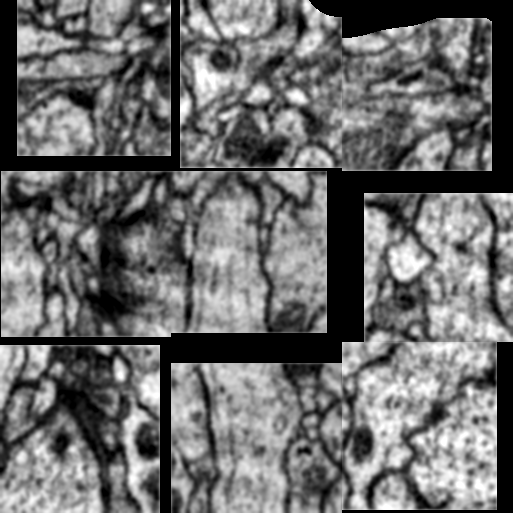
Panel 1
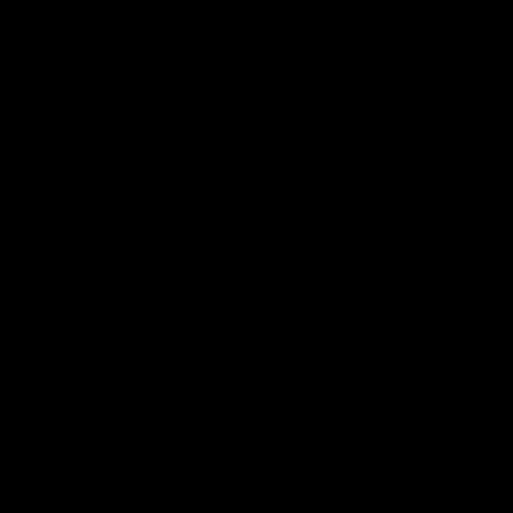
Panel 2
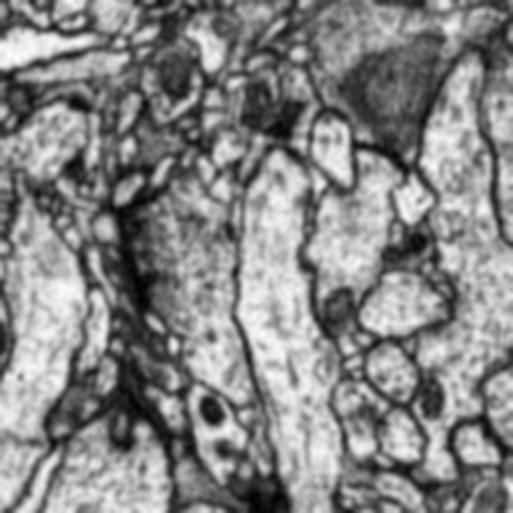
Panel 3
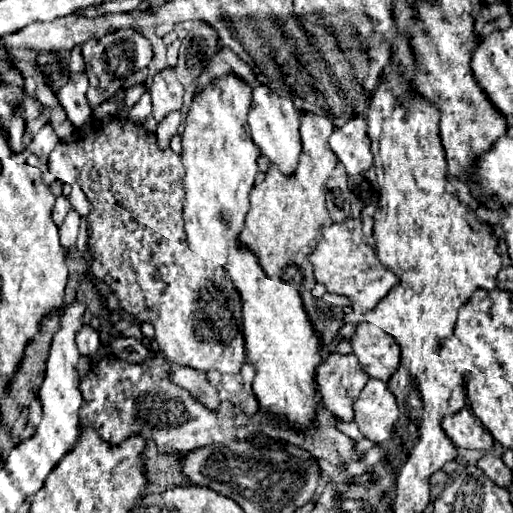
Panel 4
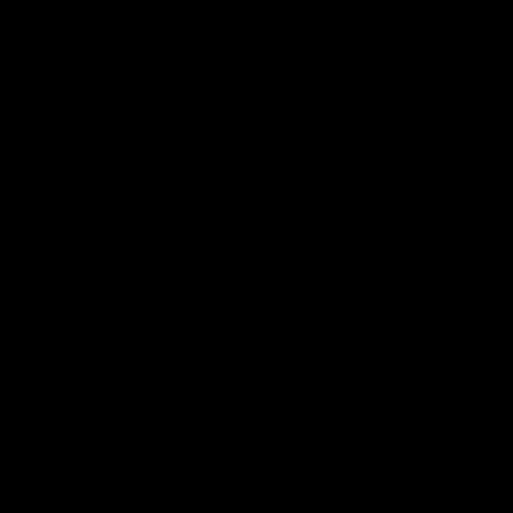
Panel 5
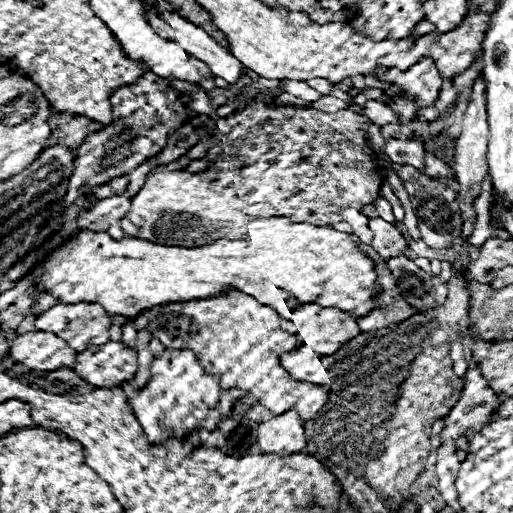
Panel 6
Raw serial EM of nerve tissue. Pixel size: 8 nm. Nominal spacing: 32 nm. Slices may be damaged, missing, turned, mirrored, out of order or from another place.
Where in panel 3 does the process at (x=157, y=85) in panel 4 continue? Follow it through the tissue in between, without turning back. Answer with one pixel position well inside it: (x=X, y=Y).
(x=227, y=149)

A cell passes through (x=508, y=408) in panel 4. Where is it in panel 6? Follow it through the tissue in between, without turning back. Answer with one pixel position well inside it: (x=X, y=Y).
(x=55, y=505)

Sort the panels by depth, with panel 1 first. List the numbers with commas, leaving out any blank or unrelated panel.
1, 3, 6, 4

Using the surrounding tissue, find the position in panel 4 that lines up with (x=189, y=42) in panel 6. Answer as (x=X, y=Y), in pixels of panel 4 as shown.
(x=64, y=361)

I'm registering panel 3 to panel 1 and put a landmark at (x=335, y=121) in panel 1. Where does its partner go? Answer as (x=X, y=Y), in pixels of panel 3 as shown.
(x=345, y=75)

